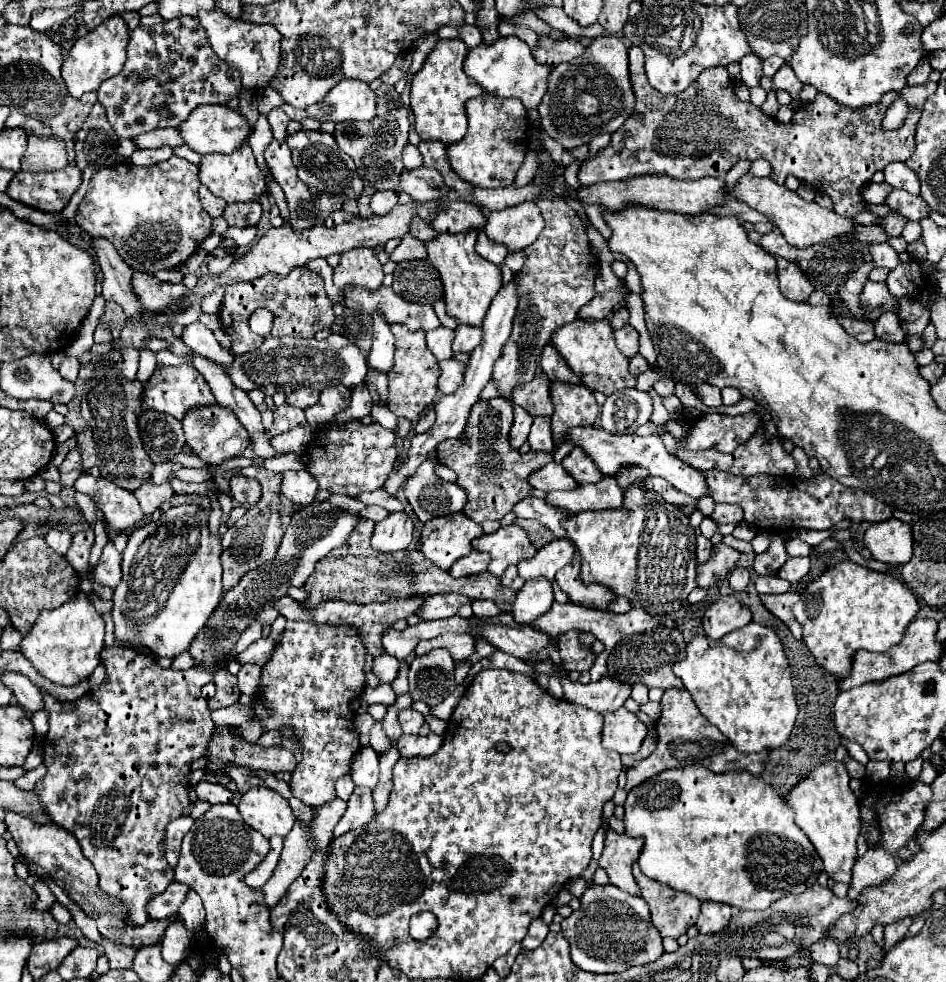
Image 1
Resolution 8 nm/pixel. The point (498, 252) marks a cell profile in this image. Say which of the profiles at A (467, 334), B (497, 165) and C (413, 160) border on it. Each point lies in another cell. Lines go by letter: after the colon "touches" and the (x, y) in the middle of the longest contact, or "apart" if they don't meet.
A: apart
B: apart
C: apart

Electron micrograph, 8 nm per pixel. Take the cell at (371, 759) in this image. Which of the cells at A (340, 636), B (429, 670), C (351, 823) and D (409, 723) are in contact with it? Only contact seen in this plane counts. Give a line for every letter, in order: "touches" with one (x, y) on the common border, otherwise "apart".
A: touches (351, 759)
B: apart
C: touches (364, 787)
D: apart

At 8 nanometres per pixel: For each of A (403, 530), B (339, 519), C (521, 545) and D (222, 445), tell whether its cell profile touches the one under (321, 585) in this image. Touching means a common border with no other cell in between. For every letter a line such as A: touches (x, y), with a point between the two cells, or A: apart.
A: touches (393, 552)
B: touches (316, 566)
C: touches (492, 574)
D: apart

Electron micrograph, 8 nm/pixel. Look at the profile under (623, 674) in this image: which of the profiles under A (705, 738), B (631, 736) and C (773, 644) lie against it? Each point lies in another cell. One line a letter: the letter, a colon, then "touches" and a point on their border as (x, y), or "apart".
A: touches (674, 687)
B: apart
C: touches (679, 661)

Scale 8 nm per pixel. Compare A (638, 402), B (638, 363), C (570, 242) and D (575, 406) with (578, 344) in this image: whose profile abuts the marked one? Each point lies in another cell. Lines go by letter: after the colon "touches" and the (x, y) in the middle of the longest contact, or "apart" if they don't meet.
A: touches (619, 389)
B: touches (629, 371)
C: touches (558, 328)
D: touches (586, 387)

